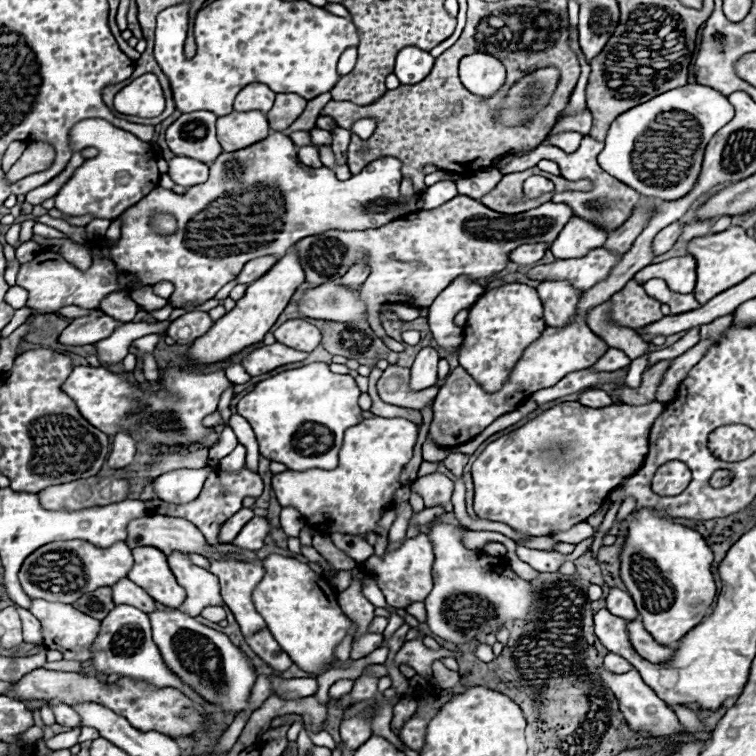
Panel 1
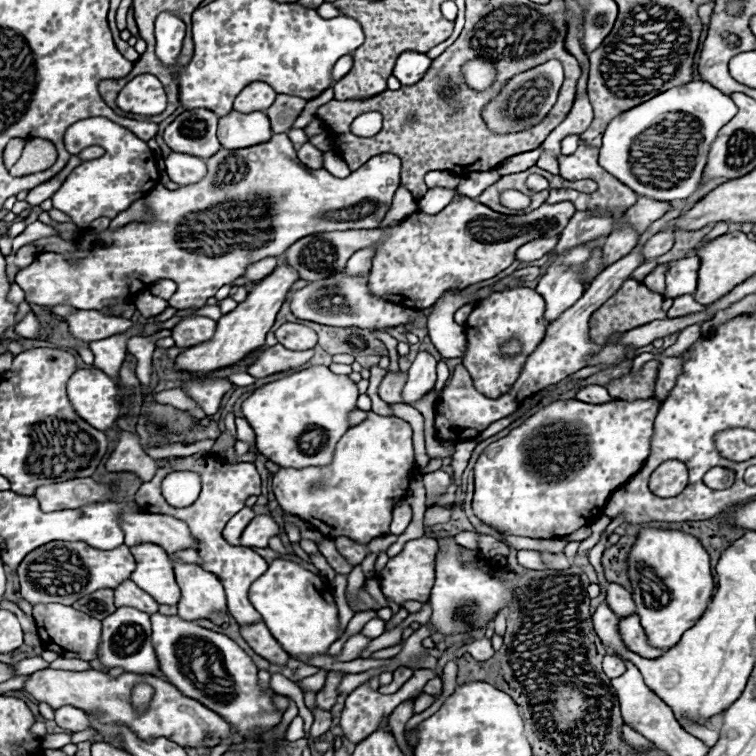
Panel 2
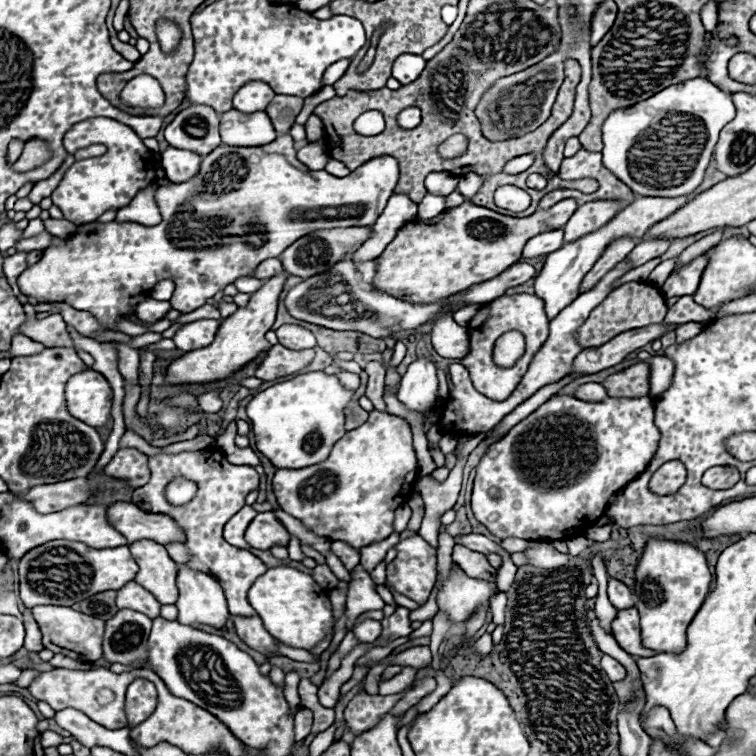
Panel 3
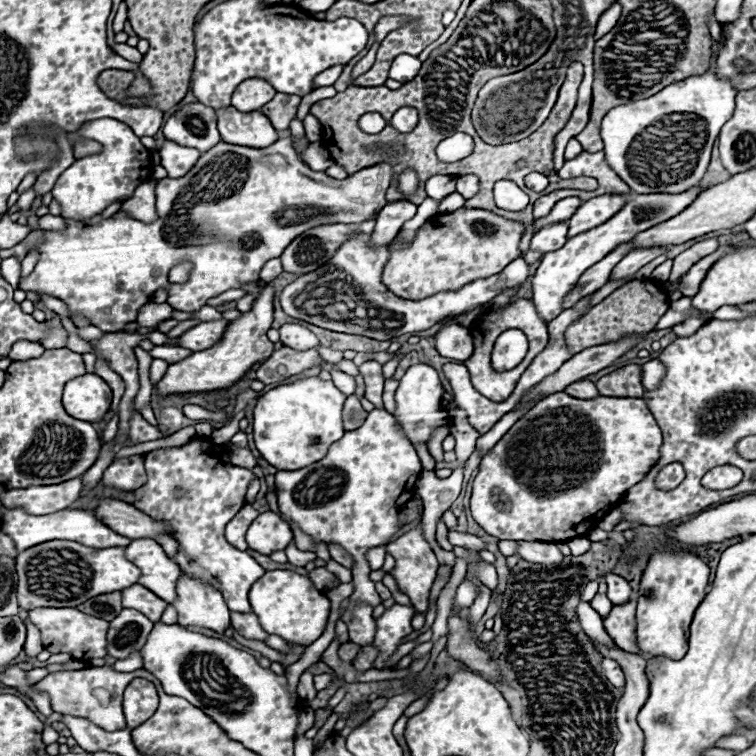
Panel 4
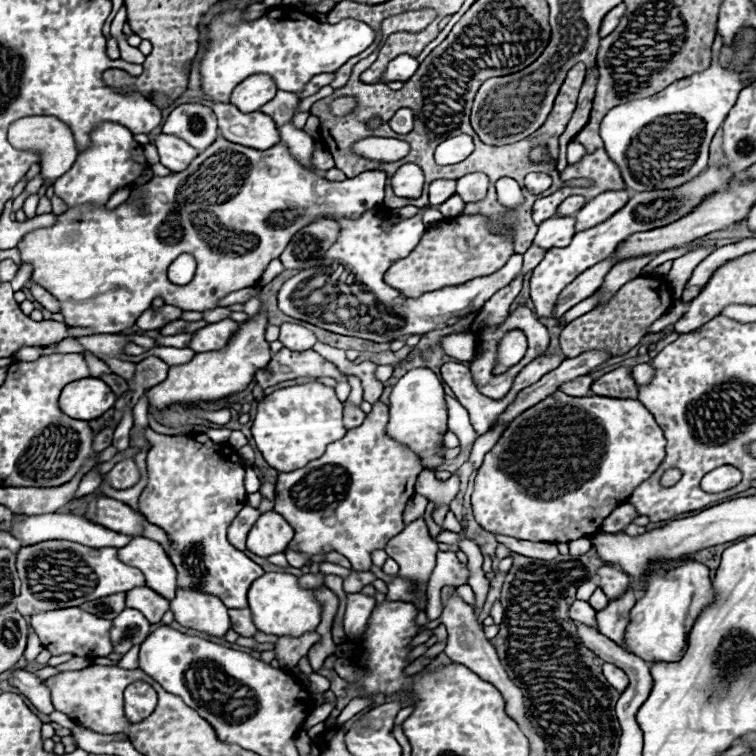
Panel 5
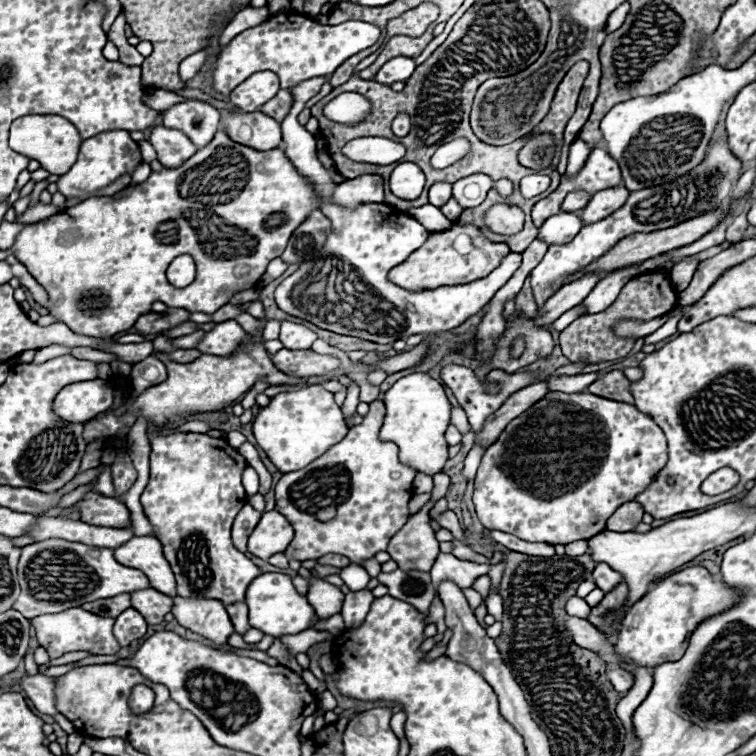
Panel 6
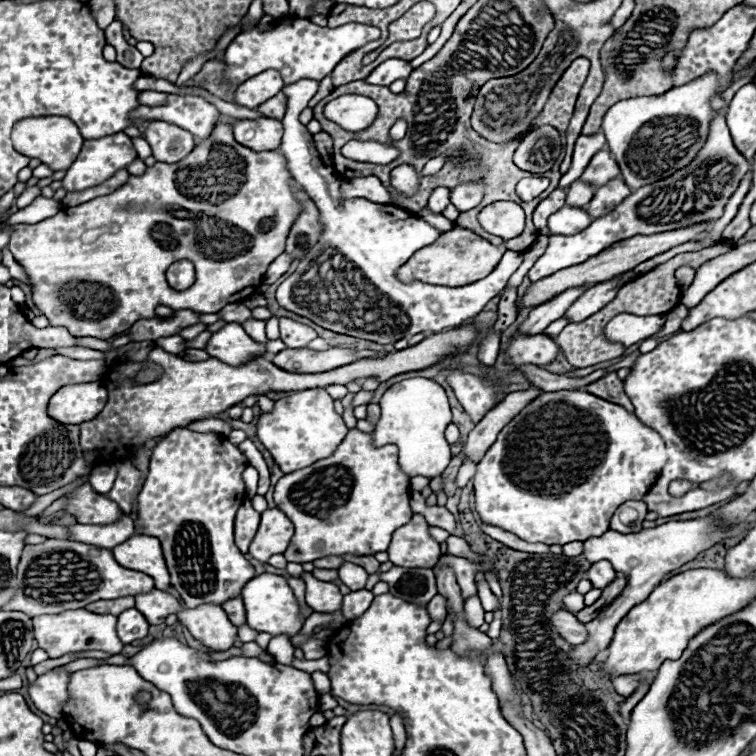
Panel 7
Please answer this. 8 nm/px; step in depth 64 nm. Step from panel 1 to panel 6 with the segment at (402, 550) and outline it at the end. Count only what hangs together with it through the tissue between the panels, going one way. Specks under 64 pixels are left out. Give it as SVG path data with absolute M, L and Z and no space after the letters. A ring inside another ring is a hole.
M429 500L420 512L410 516L410 520L392 536L388 544L390 558L402 570L428 572L438 556L438 540L430 528L429 511L435 501Z

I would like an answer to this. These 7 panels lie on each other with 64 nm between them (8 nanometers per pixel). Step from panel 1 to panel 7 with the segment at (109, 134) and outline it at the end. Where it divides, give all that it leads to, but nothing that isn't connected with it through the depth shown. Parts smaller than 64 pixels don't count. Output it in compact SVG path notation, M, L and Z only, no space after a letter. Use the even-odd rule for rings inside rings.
M124 132L98 140L86 140L76 162L68 168L62 186L68 192L74 192L102 184L116 170L126 168L134 158L136 150L132 148L130 136Z

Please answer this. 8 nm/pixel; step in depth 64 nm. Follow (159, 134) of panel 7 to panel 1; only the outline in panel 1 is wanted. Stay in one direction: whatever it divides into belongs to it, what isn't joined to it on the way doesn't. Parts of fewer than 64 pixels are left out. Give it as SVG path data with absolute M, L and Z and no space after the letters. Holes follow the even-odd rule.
M174 156L170 162L168 162L168 174L170 178L188 188L188 186L196 186L196 184L202 184L206 182L208 178L208 166L204 162L198 162L194 158L184 158L184 156Z

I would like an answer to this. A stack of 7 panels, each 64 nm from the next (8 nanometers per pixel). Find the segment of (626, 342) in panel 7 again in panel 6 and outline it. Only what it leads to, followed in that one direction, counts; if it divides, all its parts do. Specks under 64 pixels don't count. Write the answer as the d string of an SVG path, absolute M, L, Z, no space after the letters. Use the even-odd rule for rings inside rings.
M664 314L662 318L654 318L648 324L626 324L626 320L620 320L620 324L614 326L614 334L618 334L620 338L644 338L648 334L652 334L654 330L658 330L666 320L670 318L670 314Z

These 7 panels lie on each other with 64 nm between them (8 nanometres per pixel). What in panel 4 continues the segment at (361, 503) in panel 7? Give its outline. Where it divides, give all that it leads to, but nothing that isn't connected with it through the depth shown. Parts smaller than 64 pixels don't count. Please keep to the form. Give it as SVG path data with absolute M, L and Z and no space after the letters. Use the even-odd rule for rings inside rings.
M374 408L366 422L334 442L322 460L300 470L280 470L276 474L278 510L304 534L308 534L314 544L338 544L354 560L352 582L356 588L350 596L344 622L350 622L358 600L364 600L370 606L380 604L374 582L368 580L370 564L366 560L366 552L388 544L390 538L402 528L398 524L398 512L408 500L412 500L414 482L420 472L420 458L394 422L394 416L384 408Z

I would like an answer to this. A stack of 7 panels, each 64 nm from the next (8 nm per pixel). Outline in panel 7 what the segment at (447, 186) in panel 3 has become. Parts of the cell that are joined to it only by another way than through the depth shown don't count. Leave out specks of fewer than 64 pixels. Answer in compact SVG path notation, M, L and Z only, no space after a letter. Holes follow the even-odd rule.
M438 188L438 190L434 190L434 194L428 200L428 210L434 214L442 214L448 204L450 204L450 190Z

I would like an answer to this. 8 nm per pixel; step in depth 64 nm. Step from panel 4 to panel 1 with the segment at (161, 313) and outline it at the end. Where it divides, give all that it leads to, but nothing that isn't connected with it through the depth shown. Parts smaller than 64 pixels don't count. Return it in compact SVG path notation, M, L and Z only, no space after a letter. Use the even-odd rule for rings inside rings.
M140 286L140 288L134 288L130 290L130 298L146 312L152 312L152 310L160 310L168 304L166 298L160 298L152 292L152 286Z

